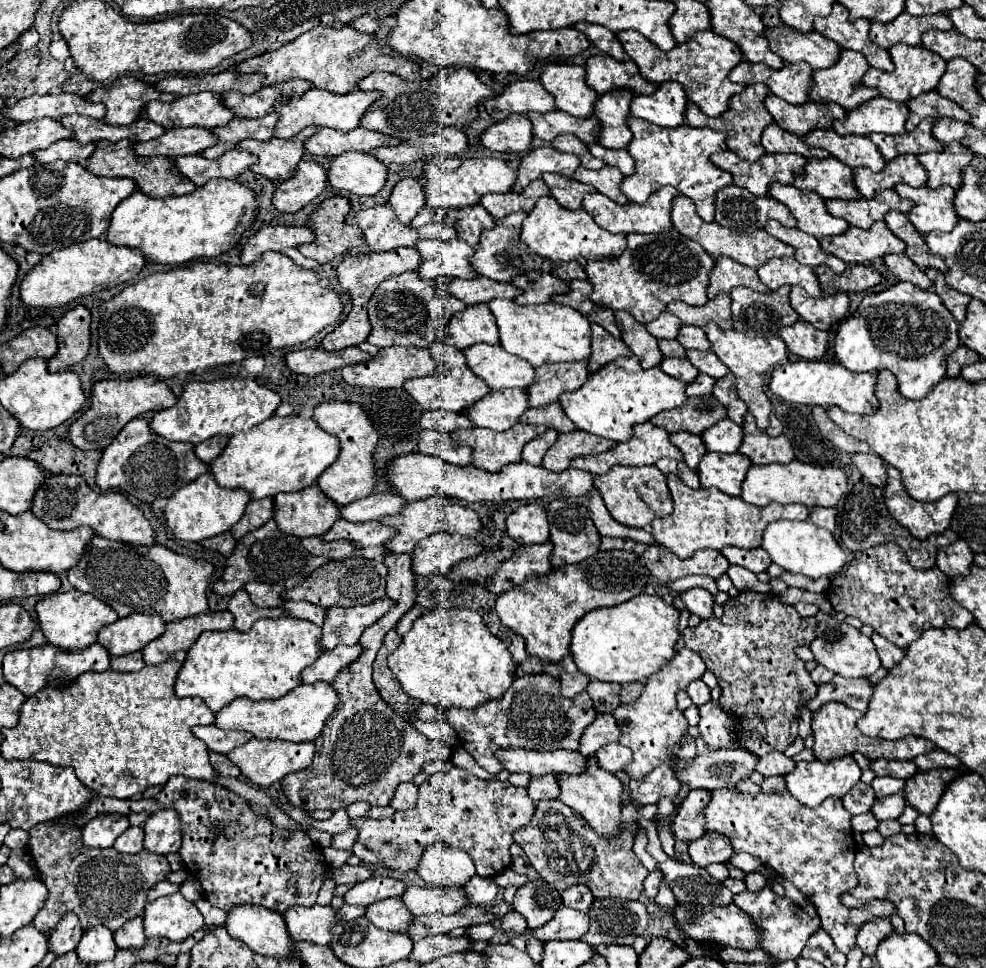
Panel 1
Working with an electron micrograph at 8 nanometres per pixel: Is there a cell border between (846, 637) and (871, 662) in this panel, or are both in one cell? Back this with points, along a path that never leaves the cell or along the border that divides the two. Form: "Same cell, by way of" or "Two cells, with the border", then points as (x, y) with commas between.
Same cell, by way of (860, 648), (868, 655)

